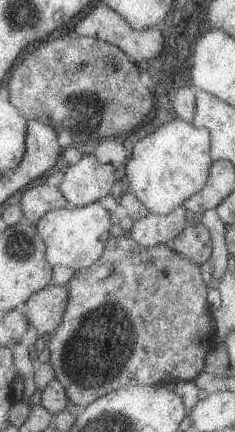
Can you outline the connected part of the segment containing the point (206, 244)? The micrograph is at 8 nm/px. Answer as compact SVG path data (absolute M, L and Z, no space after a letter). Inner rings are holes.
M203 220L196 226L189 226L176 240L170 244L185 257L191 258L204 266L214 254L212 232Z

